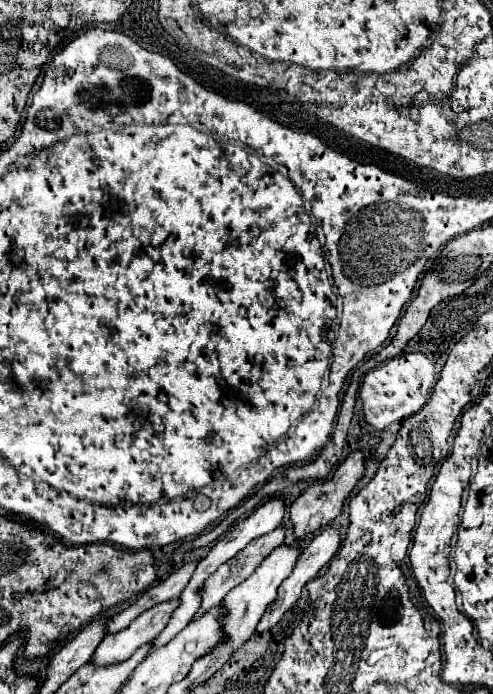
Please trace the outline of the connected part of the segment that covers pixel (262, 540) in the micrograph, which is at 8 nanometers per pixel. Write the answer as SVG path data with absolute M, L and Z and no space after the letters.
M278 526L274 532L252 540L240 554L236 554L236 558L232 558L232 562L224 562L224 566L220 566L220 570L216 570L216 574L212 574L212 578L204 584L202 606L192 620L198 620L210 608L218 606L234 586L244 582L262 564L262 560L282 544L282 540L284 528Z

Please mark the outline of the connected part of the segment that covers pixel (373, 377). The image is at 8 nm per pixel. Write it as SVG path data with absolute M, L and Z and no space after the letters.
M420 352L400 354L392 360L378 364L370 370L360 386L360 400L364 410L364 420L374 430L384 430L394 422L400 422L420 410L430 398L430 386L436 382L434 364Z

